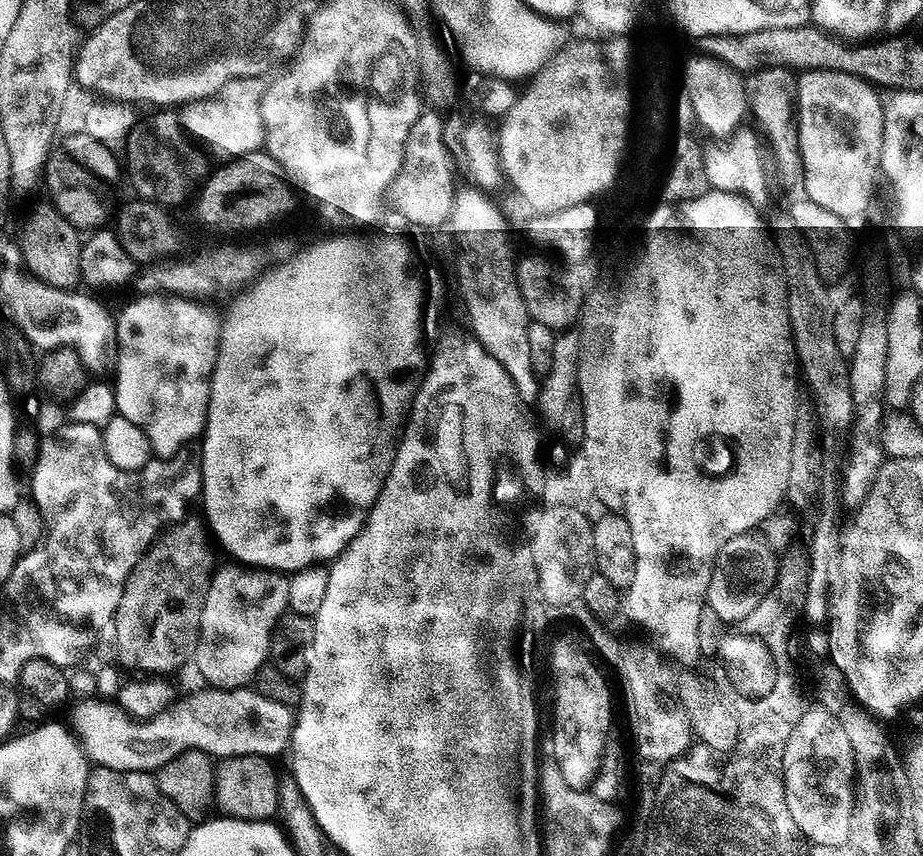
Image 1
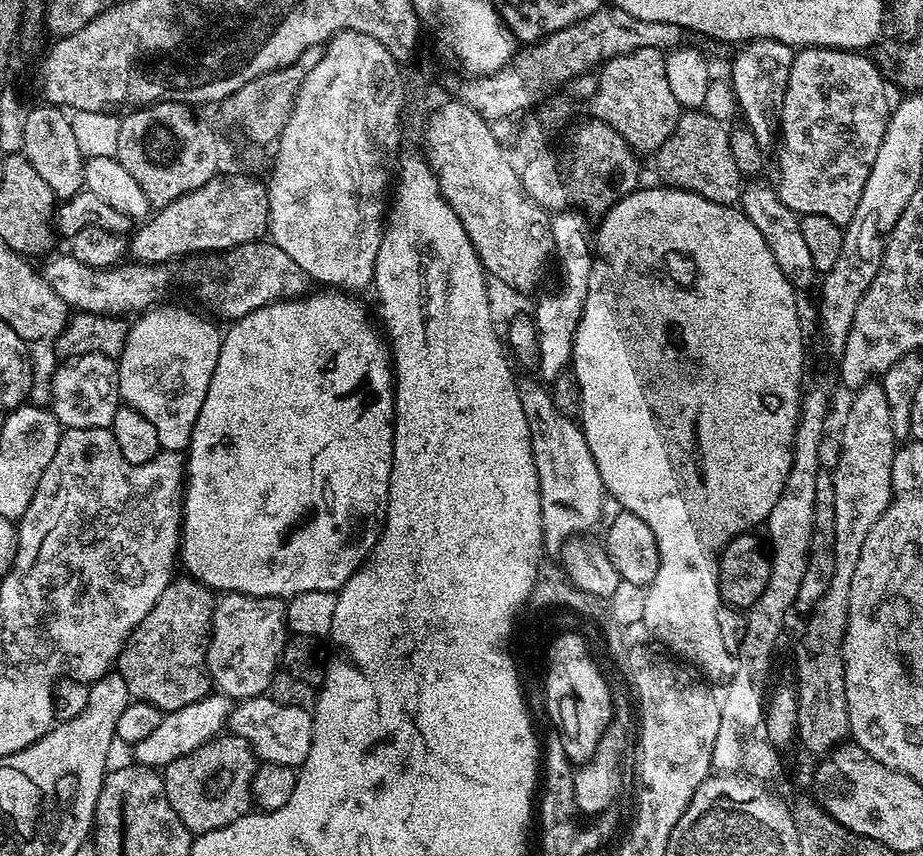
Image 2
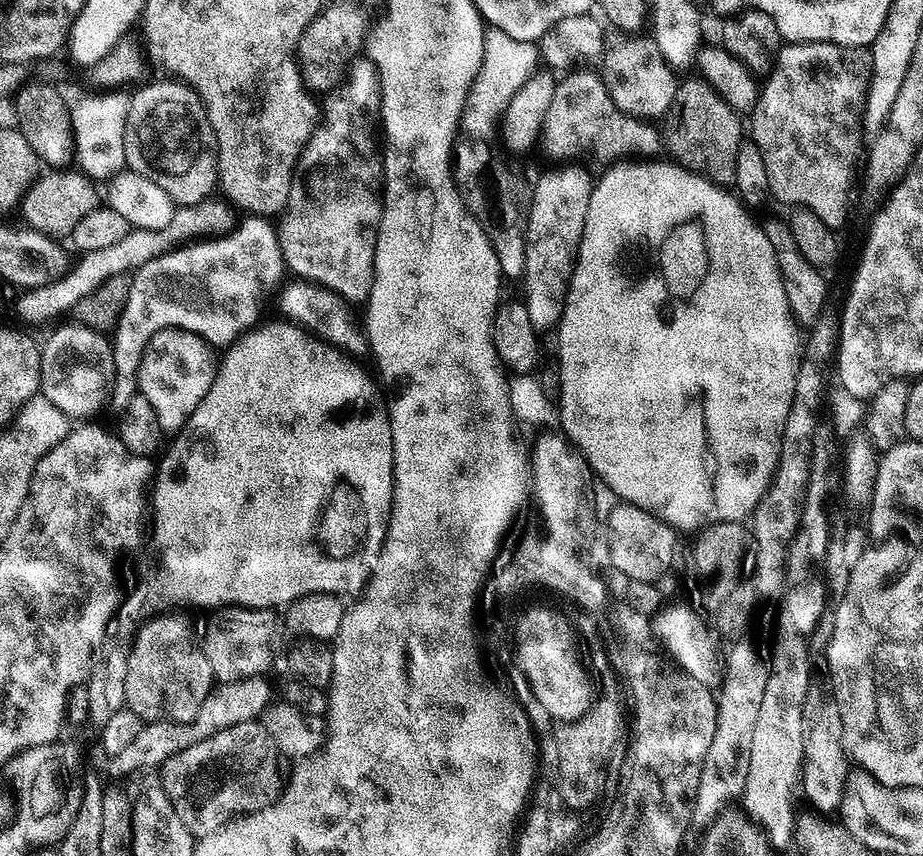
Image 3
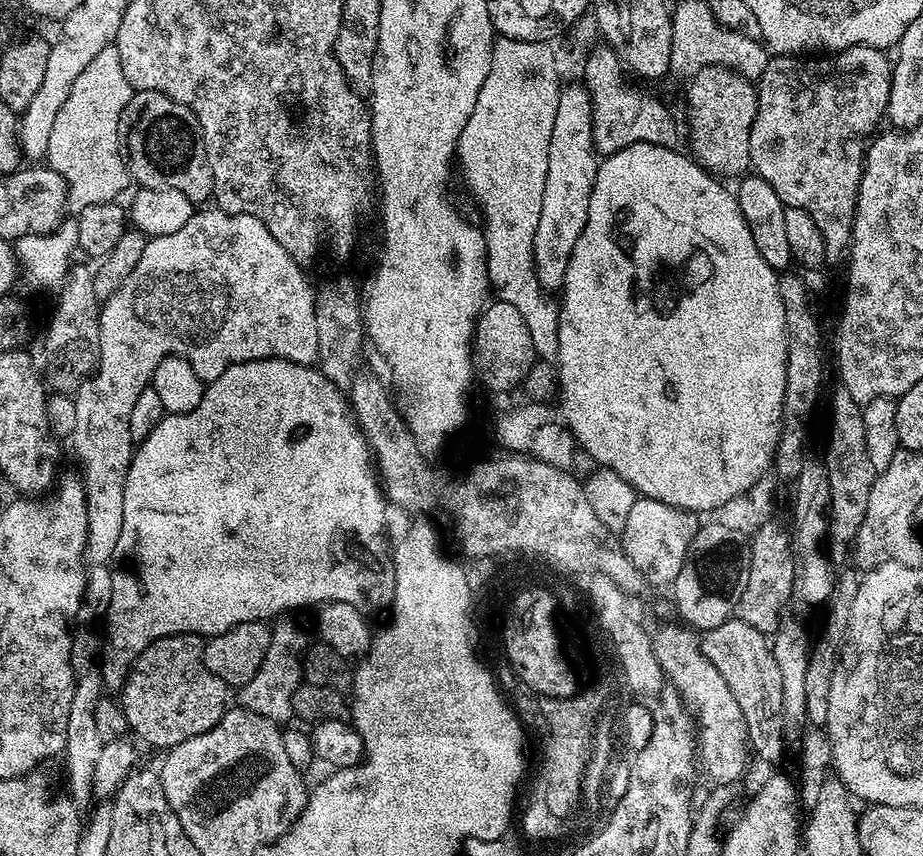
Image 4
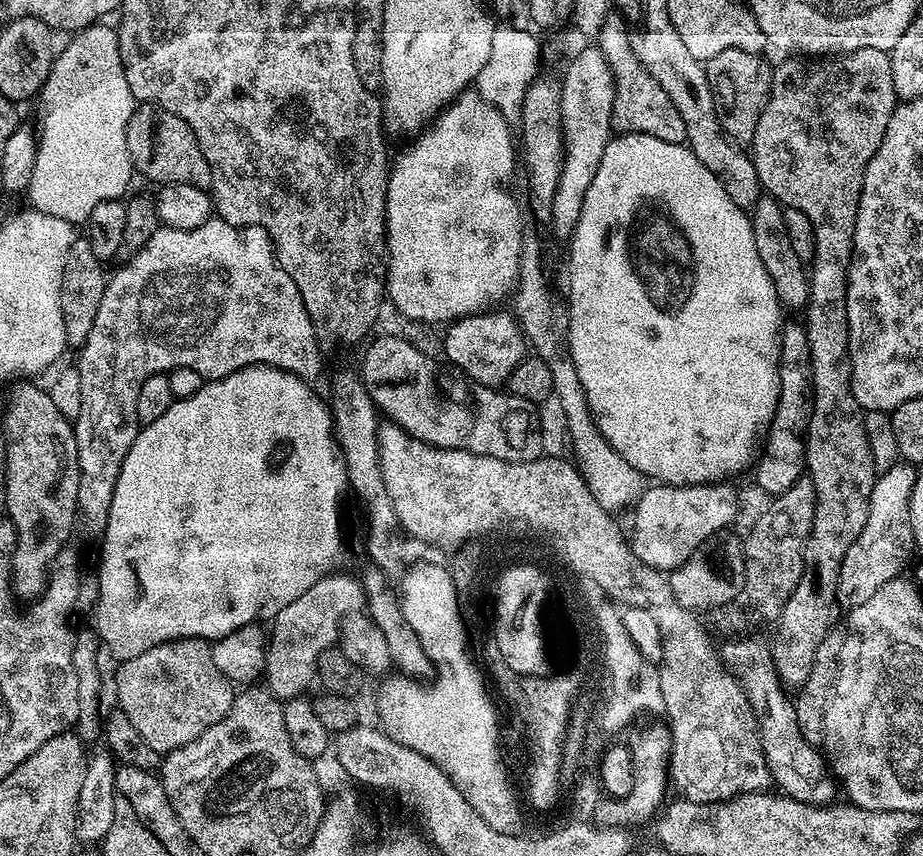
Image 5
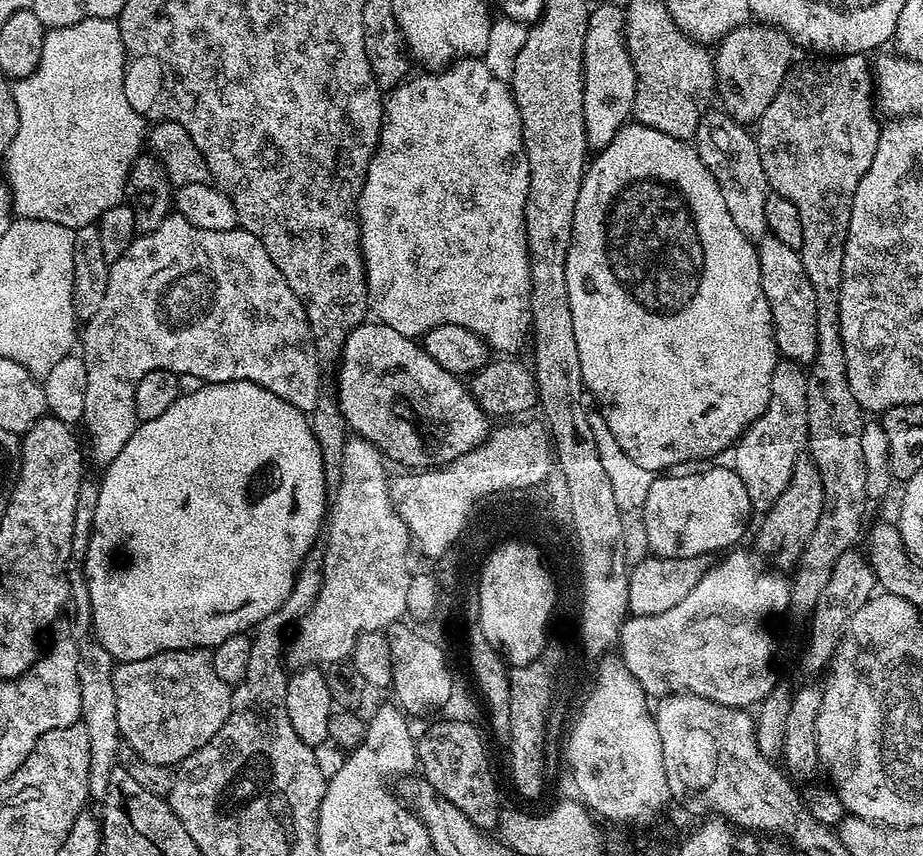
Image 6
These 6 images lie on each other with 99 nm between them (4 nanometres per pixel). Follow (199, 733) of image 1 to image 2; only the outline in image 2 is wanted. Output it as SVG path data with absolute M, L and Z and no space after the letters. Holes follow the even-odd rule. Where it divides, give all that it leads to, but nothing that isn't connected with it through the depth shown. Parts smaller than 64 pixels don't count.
M267 694L239 701L226 717L226 728L231 735L243 738L257 757L269 764L285 764L296 770L310 754L311 711L294 704L280 705Z

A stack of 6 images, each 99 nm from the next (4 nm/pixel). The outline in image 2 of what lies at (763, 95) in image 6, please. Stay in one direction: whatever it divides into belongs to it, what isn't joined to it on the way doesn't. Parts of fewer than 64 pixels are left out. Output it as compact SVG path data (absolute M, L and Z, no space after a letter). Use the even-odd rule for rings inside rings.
M688 110L676 121L674 130L659 141L656 172L670 188L693 192L715 204L735 205L742 191L742 174L730 154L729 129L708 110Z

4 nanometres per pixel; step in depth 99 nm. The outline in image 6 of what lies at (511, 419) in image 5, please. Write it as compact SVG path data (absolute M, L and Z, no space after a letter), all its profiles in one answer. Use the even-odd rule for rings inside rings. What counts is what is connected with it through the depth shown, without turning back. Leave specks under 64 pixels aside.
M365 322L359 324L352 333L346 338L344 349L340 351L338 361L338 371L334 377L336 385L336 399L340 401L340 413L344 416L344 423L355 435L360 436L366 442L370 442L375 448L381 452L389 461L392 460L396 464L405 464L408 470L428 470L433 466L443 466L452 463L453 460L462 458L468 452L472 452L479 444L484 443L490 435L490 417L480 408L478 402L469 392L469 385L463 379L454 374L450 374L446 370L442 370L442 366L438 366L438 362L434 362L434 358L430 358L423 350L423 347L413 337L398 334L398 330L390 330L390 326L379 322Z

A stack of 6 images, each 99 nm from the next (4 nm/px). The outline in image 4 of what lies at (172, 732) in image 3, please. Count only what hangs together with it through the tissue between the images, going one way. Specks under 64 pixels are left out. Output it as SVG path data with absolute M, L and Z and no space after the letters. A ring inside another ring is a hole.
M288 618L277 619L271 625L273 628L270 628L268 653L258 674L254 674L250 682L241 684L238 688L239 707L250 710L254 714L262 714L262 718L270 718L277 722L288 722L293 719L292 699L294 692L304 680L304 654L310 647L310 639L308 640L307 634L304 633L303 626L284 619Z

